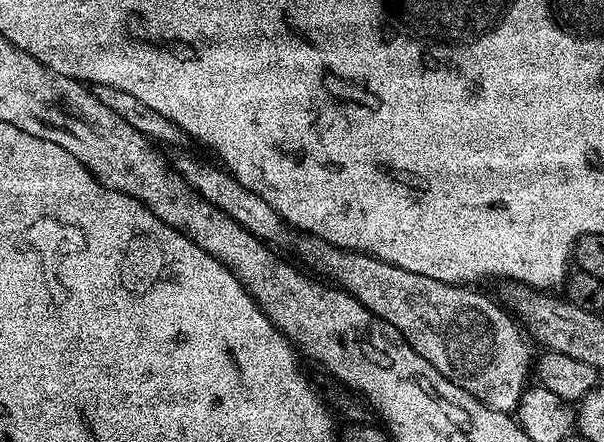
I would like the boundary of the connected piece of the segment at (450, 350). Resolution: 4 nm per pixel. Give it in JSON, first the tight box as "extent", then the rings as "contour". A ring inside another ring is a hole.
{"extent":[314,240,532,412],"contour":[[[322,240],[314,244],[316,256],[323,258],[328,272],[336,278],[332,279],[348,294],[354,294],[355,299],[374,312],[378,318],[385,319],[390,326],[395,326],[400,330],[407,339],[407,343],[418,354],[425,356],[425,360],[429,360],[429,364],[433,364],[433,368],[437,368],[441,376],[453,380],[453,384],[465,388],[465,392],[469,392],[478,402],[489,408],[511,412],[518,407],[519,398],[529,386],[527,374],[529,378],[529,363],[532,358],[530,352],[527,351],[528,339],[520,323],[510,313],[507,315],[493,299],[478,294],[475,291],[478,289],[470,285],[433,280],[429,276],[421,276],[417,272],[397,268],[385,260],[372,257],[371,254],[357,254],[353,250],[341,250],[327,245]]]}

